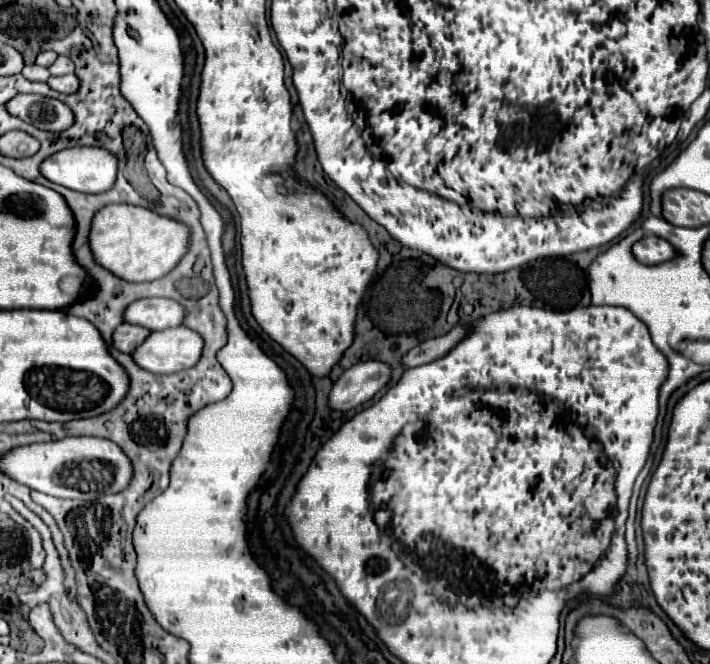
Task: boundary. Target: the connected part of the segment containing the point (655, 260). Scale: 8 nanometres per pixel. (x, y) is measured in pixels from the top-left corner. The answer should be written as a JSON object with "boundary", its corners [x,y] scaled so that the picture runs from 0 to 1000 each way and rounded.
{"boundary":[[[910,354],[904,363],[893,369],[893,387],[907,399],[930,399],[955,384],[958,381],[938,360],[924,354]]]}

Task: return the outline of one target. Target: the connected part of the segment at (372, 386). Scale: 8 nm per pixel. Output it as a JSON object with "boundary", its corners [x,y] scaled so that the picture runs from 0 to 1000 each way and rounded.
{"boundary":[[[513,544],[496,550],[470,577],[465,592],[465,613],[493,619],[518,607],[532,589],[549,577],[549,550],[541,544]]]}

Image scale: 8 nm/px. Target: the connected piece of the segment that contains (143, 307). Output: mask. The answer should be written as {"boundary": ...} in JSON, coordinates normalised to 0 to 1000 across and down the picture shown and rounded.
{"boundary":[[[231,447],[217,450],[197,450],[177,465],[177,483],[189,489],[208,492],[211,498],[225,498],[237,492],[251,492],[259,486],[262,465],[245,453]]]}

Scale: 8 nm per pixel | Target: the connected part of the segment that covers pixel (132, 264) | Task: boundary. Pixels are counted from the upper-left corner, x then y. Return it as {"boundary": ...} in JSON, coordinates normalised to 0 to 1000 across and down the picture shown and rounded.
{"boundary":[[[149,309],[132,324],[127,372],[141,399],[177,423],[217,423],[237,414],[268,378],[268,342],[194,309]]]}

